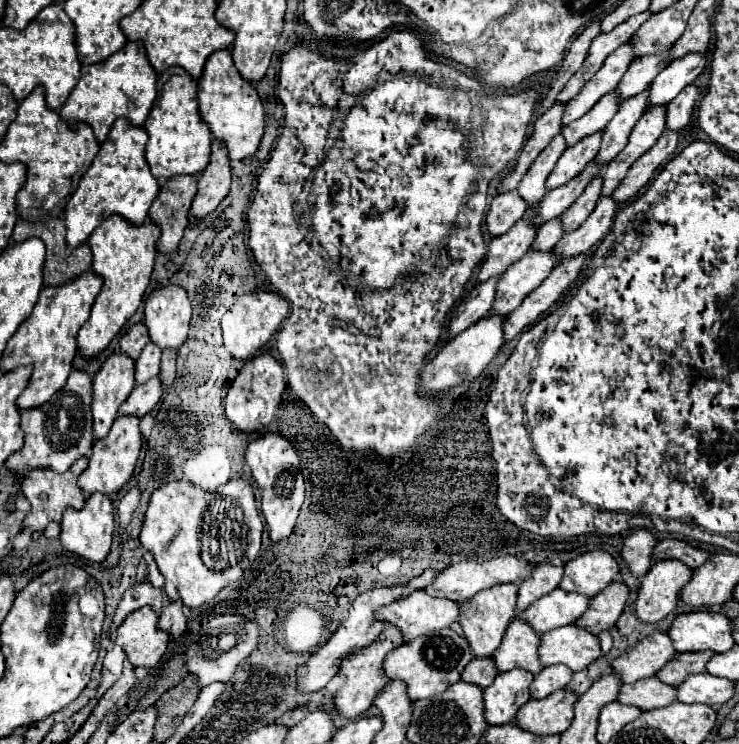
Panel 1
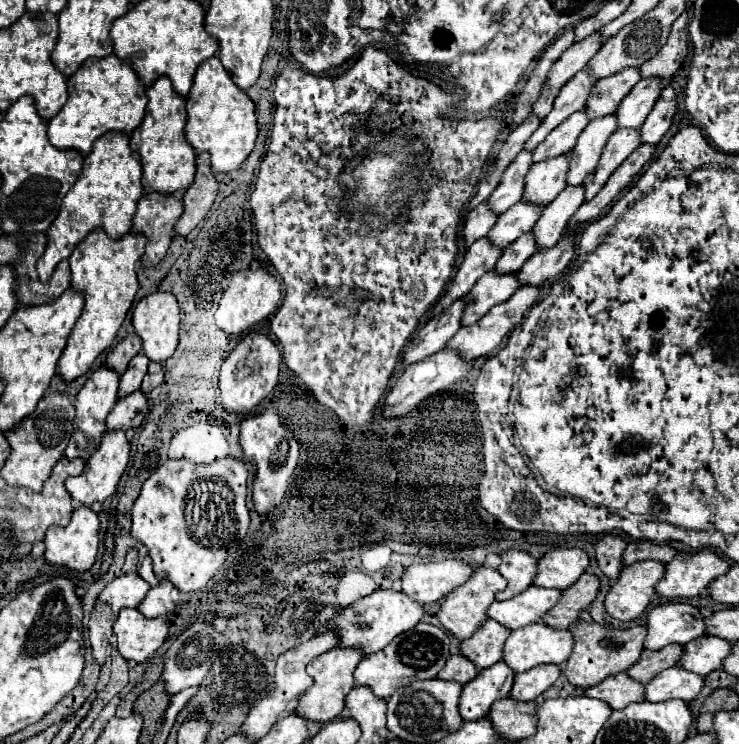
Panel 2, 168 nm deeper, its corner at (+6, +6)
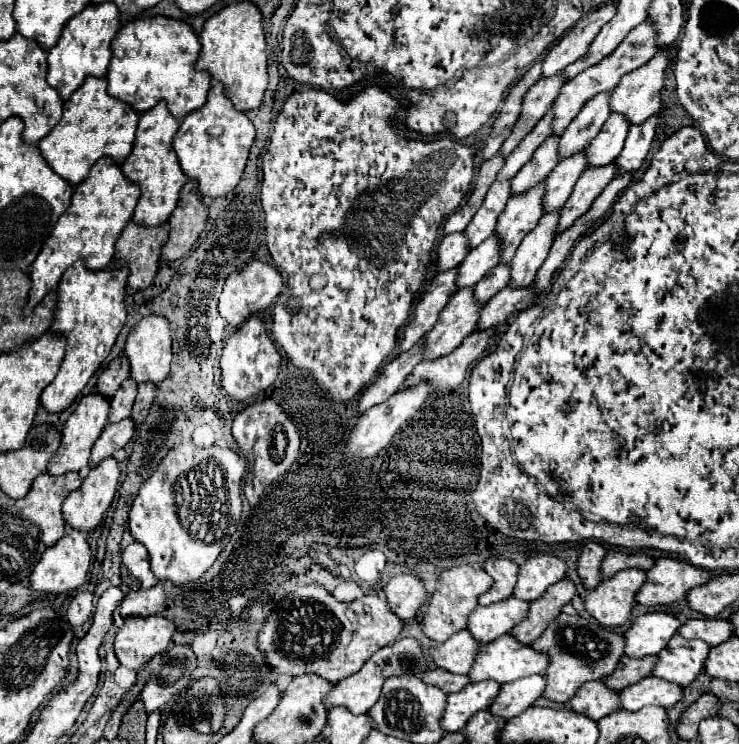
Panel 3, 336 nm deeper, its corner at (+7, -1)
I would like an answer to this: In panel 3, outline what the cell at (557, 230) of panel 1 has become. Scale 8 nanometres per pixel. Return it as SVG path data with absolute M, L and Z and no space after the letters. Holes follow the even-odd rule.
M501 263L495 269L489 271L489 275L485 275L477 285L475 285L475 297L481 303L487 303L487 299L491 299L491 295L497 295L503 287L507 287L507 279L511 273L511 265L509 263Z

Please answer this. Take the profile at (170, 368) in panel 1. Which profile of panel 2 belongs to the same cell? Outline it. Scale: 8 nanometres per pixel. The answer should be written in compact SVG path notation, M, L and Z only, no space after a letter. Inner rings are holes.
M150 362L150 366L148 366L148 372L146 372L146 376L144 376L144 382L142 382L142 388L140 390L144 390L144 394L148 396L156 386L160 386L162 384L162 380L164 380L164 372L162 372L162 364L156 364L156 362Z

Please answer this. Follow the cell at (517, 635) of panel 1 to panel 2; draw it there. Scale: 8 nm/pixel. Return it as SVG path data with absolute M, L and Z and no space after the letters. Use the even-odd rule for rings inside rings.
M488 618L468 640L462 640L458 648L460 654L466 656L478 670L484 670L502 660L502 646L506 638L508 628Z

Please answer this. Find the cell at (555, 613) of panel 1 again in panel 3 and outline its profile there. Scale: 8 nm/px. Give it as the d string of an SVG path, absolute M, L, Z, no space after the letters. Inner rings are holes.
M505 599L503 603L493 603L489 607L479 605L471 615L467 629L475 635L481 643L491 643L501 635L507 635L513 631L515 625L519 625L527 617L527 601L521 599Z

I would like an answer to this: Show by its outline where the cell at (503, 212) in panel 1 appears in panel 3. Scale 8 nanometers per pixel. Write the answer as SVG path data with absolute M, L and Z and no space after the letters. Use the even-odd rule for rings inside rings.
M461 231L461 233L451 233L447 235L439 249L437 249L437 265L439 265L439 271L447 271L447 269L453 269L453 267L459 267L459 263L465 259L465 255L469 253L471 247L467 247L467 235Z

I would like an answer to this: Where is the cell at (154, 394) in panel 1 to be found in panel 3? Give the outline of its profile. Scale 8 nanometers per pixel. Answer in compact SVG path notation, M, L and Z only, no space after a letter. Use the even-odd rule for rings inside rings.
M131 417L119 421L119 423L109 423L105 425L103 433L99 435L99 439L95 441L93 449L91 449L91 467L97 465L101 459L105 459L107 455L113 455L119 447L125 447L131 437L135 435L135 421Z

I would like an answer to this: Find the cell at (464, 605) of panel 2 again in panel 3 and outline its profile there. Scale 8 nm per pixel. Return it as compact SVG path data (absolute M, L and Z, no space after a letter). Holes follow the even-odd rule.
M457 565L441 575L441 585L431 595L427 613L423 617L423 631L427 637L431 637L435 643L445 643L455 631L461 631L467 627L467 615L479 605L479 595L487 593L491 589L493 579L483 571L481 565Z

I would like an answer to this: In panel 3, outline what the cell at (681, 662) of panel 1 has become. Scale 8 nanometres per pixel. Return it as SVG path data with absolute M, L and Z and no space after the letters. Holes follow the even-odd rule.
M655 655L651 657L643 657L643 659L631 659L631 657L623 657L617 671L613 675L609 675L605 679L605 683L609 687L613 687L615 691L623 691L623 687L631 687L631 683L639 683L639 679L645 679L651 675L651 671L655 669L655 663L659 659Z

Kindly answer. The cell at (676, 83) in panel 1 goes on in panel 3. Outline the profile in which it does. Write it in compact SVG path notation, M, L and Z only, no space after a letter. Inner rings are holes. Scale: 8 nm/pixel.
M609 115L601 133L587 147L589 167L601 167L601 165L613 163L619 151L623 149L623 139L627 137L627 131L629 127L623 115Z

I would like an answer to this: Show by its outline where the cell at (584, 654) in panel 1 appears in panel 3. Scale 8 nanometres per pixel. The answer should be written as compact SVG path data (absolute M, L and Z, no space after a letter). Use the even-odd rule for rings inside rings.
M503 635L503 637L495 639L495 641L487 643L479 651L479 655L475 659L475 665L469 671L469 677L471 677L471 681L493 679L493 681L503 685L503 683L511 683L515 679L529 677L529 675L545 675L549 665L551 665L551 657L545 651L535 651L531 645L519 643L513 635Z

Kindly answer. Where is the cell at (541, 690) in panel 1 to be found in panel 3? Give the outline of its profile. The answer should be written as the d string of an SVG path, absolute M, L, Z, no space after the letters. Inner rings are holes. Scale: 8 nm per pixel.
M529 675L501 685L497 699L491 705L491 713L503 719L513 719L529 709L545 691L547 679L543 675Z

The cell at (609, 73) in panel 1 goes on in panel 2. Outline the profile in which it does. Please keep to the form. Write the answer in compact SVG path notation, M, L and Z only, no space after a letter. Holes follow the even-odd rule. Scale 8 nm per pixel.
M580 70L572 80L568 80L568 84L564 84L560 94L556 96L550 114L542 120L540 128L524 144L524 150L534 150L562 120L578 112L584 106L584 100L588 98L588 88L592 88L594 82L596 80L588 80L588 72L584 70Z

